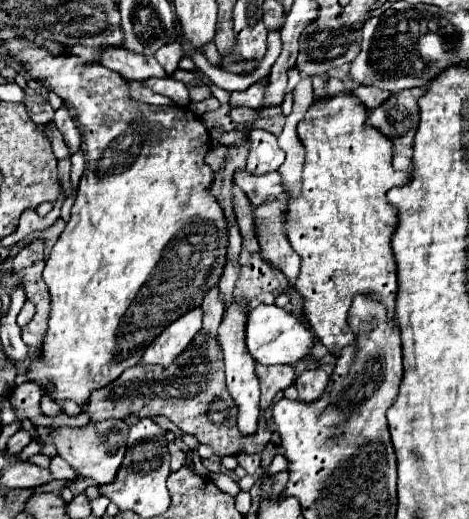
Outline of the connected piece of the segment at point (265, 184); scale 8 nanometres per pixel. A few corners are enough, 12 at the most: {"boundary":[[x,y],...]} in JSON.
{"boundary":[[236,171],[234,183],[254,207],[282,199],[276,171],[252,175]]}

